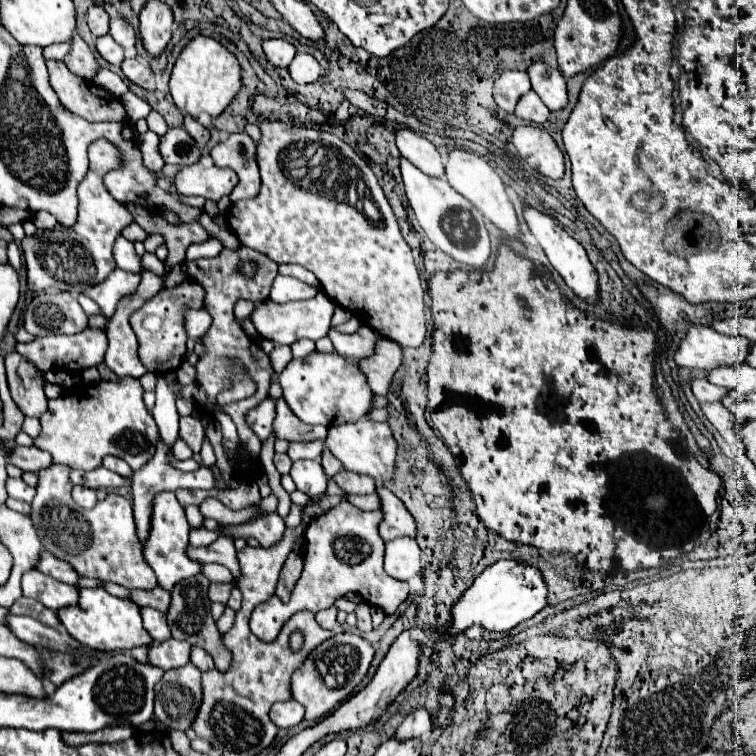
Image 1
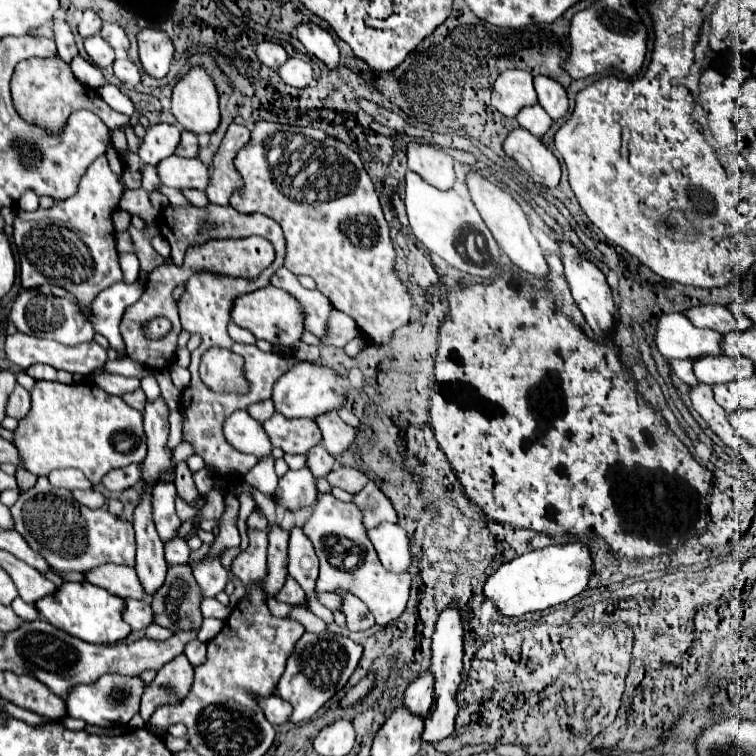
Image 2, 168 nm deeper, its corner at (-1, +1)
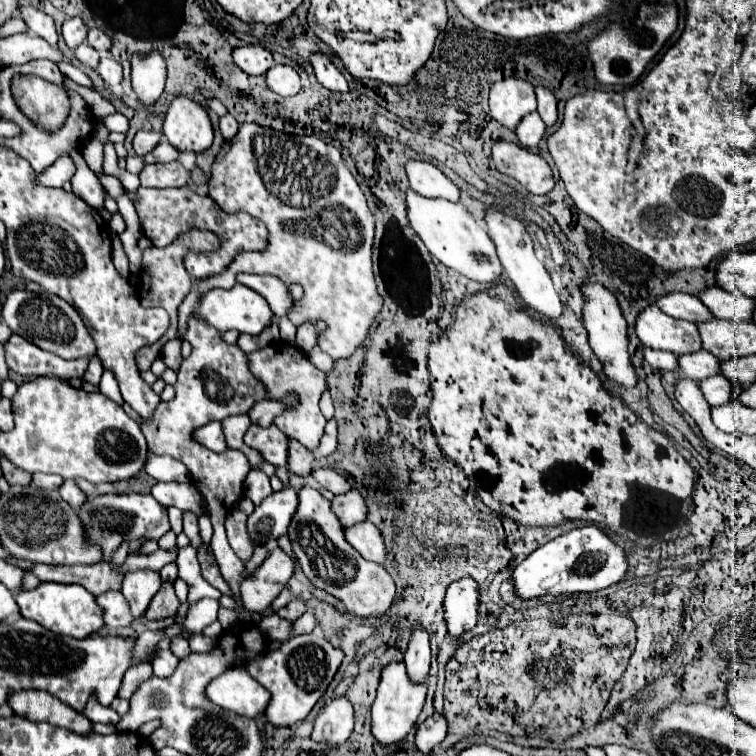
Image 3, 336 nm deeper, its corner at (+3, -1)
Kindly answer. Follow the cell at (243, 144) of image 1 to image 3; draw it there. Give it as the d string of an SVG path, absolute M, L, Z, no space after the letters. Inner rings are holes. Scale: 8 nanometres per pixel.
M224 114L224 116L220 116L218 126L220 126L220 132L222 132L224 140L230 140L230 138L234 138L234 136L236 136L236 132L238 132L238 126L240 126L240 124L234 120L234 116Z

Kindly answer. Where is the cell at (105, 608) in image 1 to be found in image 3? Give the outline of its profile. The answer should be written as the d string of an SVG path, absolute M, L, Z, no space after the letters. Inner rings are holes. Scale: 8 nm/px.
M40 582L34 590L22 590L16 594L16 602L20 606L20 614L24 618L36 620L50 632L72 638L86 638L98 628L102 628L102 610L96 604L96 598L78 584L56 584L56 582Z

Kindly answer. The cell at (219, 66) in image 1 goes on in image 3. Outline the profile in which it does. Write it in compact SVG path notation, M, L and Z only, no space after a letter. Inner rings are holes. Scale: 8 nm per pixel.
M180 96L164 116L164 136L180 152L204 152L212 146L212 124L206 108Z

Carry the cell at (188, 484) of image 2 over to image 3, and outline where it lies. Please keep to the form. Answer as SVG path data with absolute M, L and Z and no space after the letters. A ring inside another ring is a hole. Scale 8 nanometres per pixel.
M184 512L184 534L190 540L190 546L194 546L198 550L200 544L202 544L200 534L198 534L198 516L194 516L190 512Z

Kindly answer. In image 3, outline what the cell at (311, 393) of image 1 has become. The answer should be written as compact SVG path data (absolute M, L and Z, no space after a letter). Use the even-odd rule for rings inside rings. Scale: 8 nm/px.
M288 396L288 400L282 402L272 402L272 400L260 400L258 404L254 404L248 412L252 424L258 424L262 428L268 428L274 420L274 416L278 416L284 408L296 404L296 396Z

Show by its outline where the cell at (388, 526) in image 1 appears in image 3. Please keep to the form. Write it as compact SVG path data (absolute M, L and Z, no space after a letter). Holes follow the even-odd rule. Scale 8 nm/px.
M352 488L342 496L334 496L330 504L332 504L332 512L336 514L342 526L352 526L366 520L366 502L356 488Z

